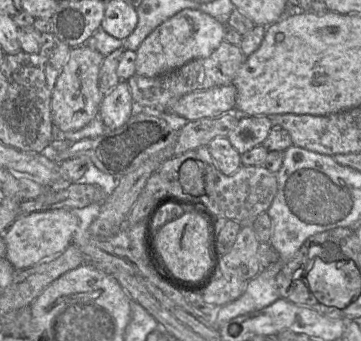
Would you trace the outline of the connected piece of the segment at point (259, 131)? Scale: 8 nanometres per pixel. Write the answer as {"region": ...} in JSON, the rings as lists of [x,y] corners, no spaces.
{"region":[[[239,115],[239,122],[227,138],[233,148],[240,154],[261,145],[272,128],[267,116]]]}

